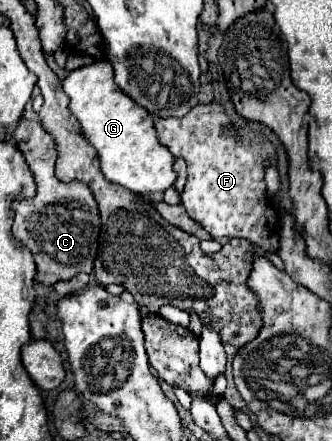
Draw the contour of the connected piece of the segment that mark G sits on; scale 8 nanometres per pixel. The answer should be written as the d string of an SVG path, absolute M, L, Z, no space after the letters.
M100 60L82 66L70 72L62 86L70 96L70 112L78 118L86 138L92 140L92 146L98 150L102 172L110 182L120 184L138 196L166 192L176 182L176 158L158 142L152 116L116 86L110 62Z

